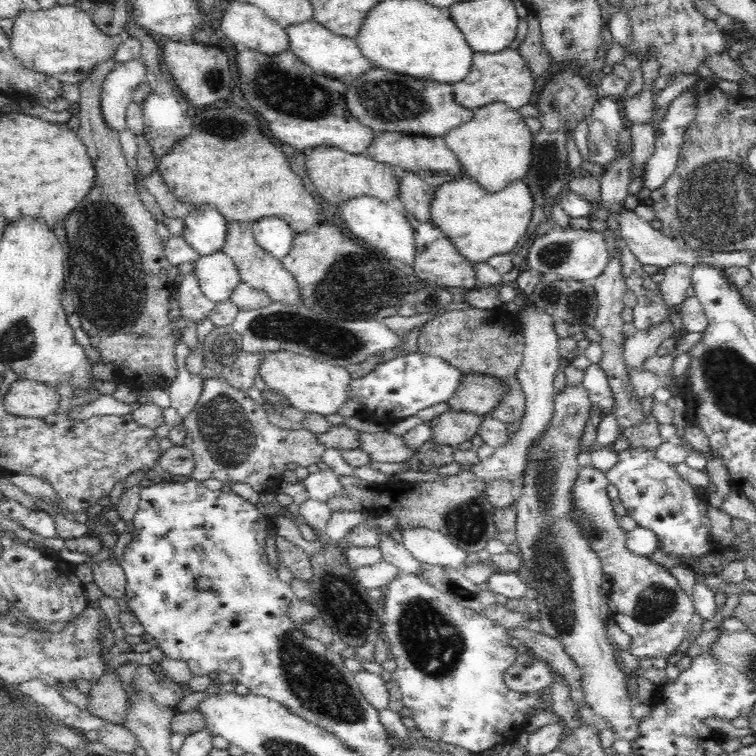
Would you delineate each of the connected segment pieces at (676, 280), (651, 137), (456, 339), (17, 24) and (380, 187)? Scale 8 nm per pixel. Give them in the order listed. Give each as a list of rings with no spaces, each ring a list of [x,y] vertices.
[[[674,263],[663,269],[663,280],[659,283],[664,303],[671,309],[681,309],[686,298],[686,289],[691,285],[690,267],[684,263]]]
[[[653,119],[646,124],[632,124],[629,126],[633,142],[633,170],[630,180],[640,177],[646,162],[655,150],[656,129],[653,127]]]
[[[449,307],[420,328],[417,350],[450,362],[463,373],[490,375],[506,383],[506,394],[489,415],[510,424],[520,422],[526,408],[526,395],[516,373],[523,361],[525,338],[519,318],[502,307],[491,309]]]
[[[57,4],[54,8],[37,11],[24,7],[13,22],[14,27],[9,32],[11,50],[25,68],[46,74],[60,83],[68,82],[78,86],[99,63],[114,60],[118,46],[125,39],[124,35],[103,34],[90,14],[72,5]]]
[[[316,146],[306,160],[308,176],[318,186],[318,194],[332,205],[340,205],[348,198],[368,195],[388,202],[398,197],[399,171],[380,162],[367,158],[364,154],[346,153],[334,146]]]

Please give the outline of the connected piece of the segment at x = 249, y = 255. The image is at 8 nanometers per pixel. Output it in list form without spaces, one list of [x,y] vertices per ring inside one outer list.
[[[227,221],[226,242],[223,243],[222,252],[226,256],[230,256],[234,261],[238,272],[240,273],[241,282],[246,283],[252,289],[260,289],[274,303],[285,303],[292,306],[302,305],[298,292],[298,283],[284,265],[281,259],[270,256],[254,238],[253,223]]]

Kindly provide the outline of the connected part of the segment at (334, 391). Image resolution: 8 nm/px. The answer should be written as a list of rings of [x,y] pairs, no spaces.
[[[286,350],[264,354],[264,360],[258,368],[268,389],[278,391],[290,401],[290,406],[305,413],[316,413],[322,416],[336,414],[346,402],[346,390],[350,388],[352,377],[346,367],[336,366],[315,358],[296,354]]]

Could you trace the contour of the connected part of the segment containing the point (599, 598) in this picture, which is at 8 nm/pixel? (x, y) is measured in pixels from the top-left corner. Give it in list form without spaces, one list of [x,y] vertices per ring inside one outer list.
[[[579,383],[578,385],[566,385],[565,388],[555,394],[555,407],[552,418],[545,428],[544,434],[529,450],[527,467],[524,469],[523,481],[518,486],[517,506],[517,530],[518,546],[522,554],[521,575],[525,584],[530,589],[538,591],[537,602],[540,604],[538,619],[542,625],[542,633],[556,638],[566,653],[574,661],[575,668],[579,670],[579,682],[585,696],[585,702],[592,707],[592,711],[608,720],[612,726],[616,738],[632,741],[638,738],[638,722],[631,714],[632,697],[626,687],[628,669],[623,668],[616,646],[608,639],[607,620],[610,616],[608,608],[608,594],[602,590],[605,578],[599,556],[591,550],[590,540],[582,531],[581,526],[571,518],[573,512],[570,488],[574,486],[580,470],[578,462],[578,450],[582,442],[584,426],[590,418],[590,410],[593,404],[588,396],[588,389]]]

